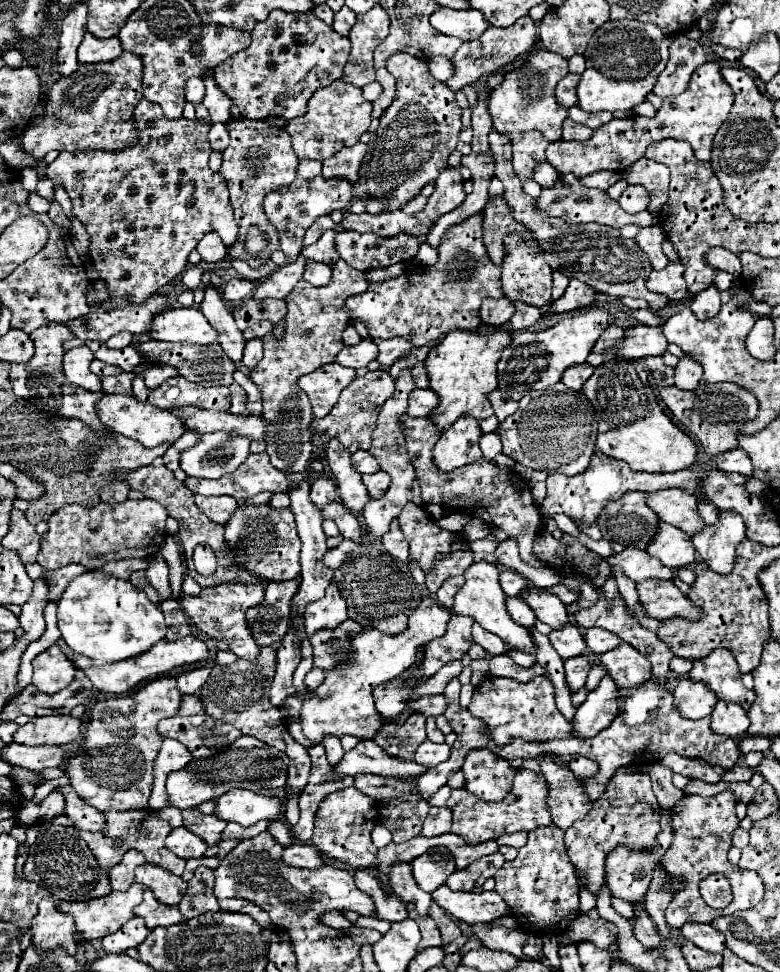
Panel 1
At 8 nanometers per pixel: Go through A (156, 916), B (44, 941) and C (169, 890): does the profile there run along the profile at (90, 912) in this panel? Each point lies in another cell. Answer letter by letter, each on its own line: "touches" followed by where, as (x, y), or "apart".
A: touches (140, 902)
B: touches (68, 914)
C: touches (140, 883)

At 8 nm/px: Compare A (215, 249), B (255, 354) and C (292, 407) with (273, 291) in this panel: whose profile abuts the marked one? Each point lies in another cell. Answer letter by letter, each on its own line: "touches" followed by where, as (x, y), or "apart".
A: apart
B: apart
C: touches (293, 287)

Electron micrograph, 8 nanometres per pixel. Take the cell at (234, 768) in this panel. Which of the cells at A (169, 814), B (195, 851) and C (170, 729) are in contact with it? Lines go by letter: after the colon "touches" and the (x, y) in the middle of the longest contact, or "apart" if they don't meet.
A: touches (174, 807)
B: apart
C: touches (218, 751)

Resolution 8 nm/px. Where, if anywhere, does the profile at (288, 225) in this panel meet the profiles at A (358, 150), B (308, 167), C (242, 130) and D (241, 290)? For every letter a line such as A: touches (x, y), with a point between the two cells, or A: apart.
A: touches (337, 177)
B: touches (308, 179)
C: touches (267, 215)
D: apart

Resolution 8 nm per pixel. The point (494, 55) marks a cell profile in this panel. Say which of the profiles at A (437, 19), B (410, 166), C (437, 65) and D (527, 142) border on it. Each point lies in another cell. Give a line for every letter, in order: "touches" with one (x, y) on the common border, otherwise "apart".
A: touches (477, 37)
B: touches (450, 87)
C: touches (453, 72)
D: touches (527, 56)

